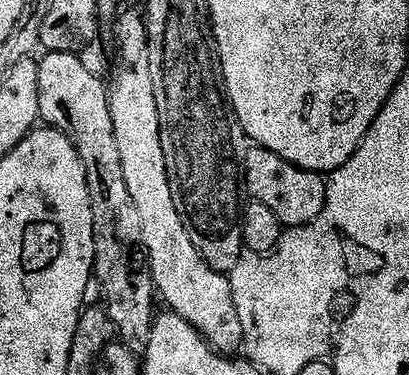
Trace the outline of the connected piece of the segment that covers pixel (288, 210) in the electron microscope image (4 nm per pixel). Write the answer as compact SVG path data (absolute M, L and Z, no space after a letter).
M254 145L245 152L245 190L253 202L268 205L283 228L302 227L312 222L326 204L326 185L327 180L319 172L300 169L268 149Z

